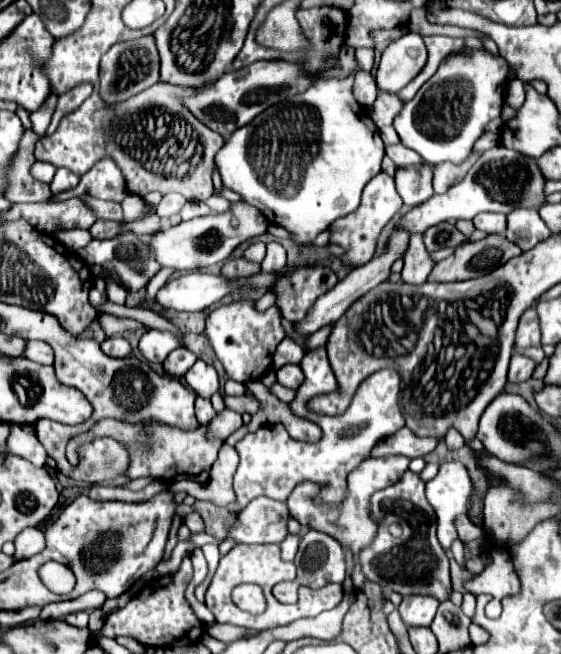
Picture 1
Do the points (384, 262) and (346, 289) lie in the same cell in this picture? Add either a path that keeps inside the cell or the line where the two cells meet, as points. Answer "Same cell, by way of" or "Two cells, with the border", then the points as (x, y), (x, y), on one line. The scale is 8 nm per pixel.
Same cell, by way of (365, 274)

